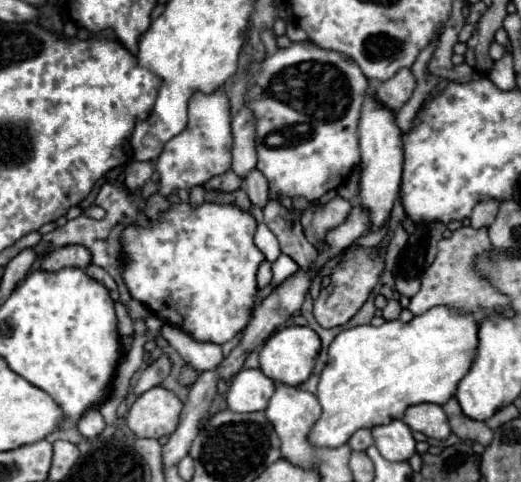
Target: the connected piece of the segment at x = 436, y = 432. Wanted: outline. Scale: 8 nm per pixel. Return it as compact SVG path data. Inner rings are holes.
M433 403L413 405L405 411L403 421L413 431L419 431L437 441L445 441L451 435L451 427L449 427L447 415L443 413L441 405L433 405Z

